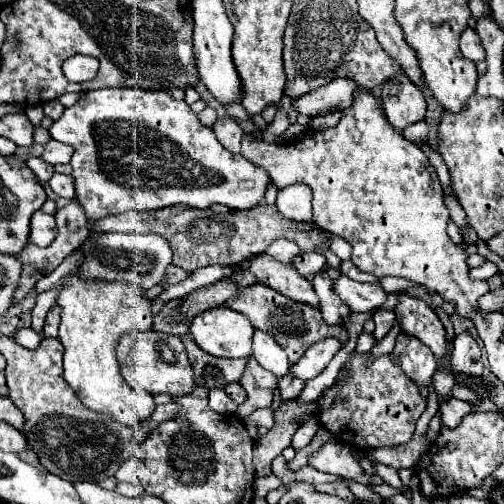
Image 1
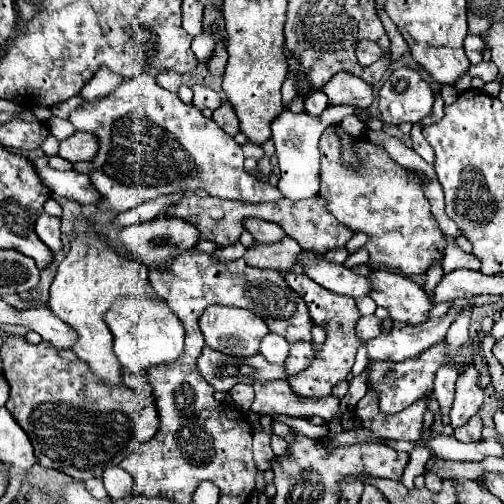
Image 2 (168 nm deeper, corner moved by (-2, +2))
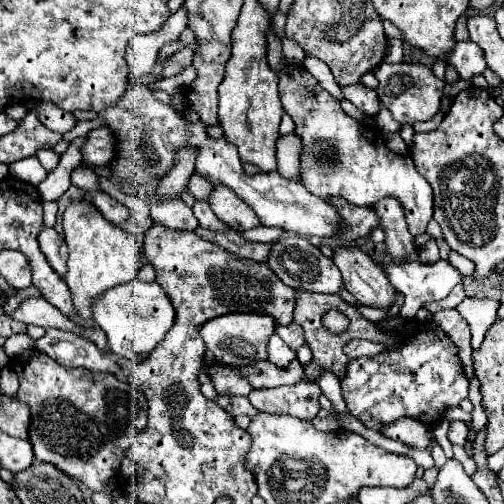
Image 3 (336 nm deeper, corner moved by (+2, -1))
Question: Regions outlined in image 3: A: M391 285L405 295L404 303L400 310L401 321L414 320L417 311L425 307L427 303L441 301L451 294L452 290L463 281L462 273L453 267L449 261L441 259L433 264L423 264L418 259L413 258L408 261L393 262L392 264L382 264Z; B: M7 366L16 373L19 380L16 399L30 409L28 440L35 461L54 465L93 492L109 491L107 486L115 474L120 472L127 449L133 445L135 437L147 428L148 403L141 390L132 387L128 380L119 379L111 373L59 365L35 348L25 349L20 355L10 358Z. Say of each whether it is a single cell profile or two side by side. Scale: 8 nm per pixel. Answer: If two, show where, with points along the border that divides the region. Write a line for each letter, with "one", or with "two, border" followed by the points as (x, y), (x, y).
A: one
B: one

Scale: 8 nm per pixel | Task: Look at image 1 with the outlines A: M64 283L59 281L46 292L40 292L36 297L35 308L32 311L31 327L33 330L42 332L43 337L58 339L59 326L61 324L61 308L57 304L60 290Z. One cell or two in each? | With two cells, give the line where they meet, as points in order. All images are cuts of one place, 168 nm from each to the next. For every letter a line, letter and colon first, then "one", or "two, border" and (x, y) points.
A: two, border (56, 304), (47, 312), (41, 328), (42, 331)

